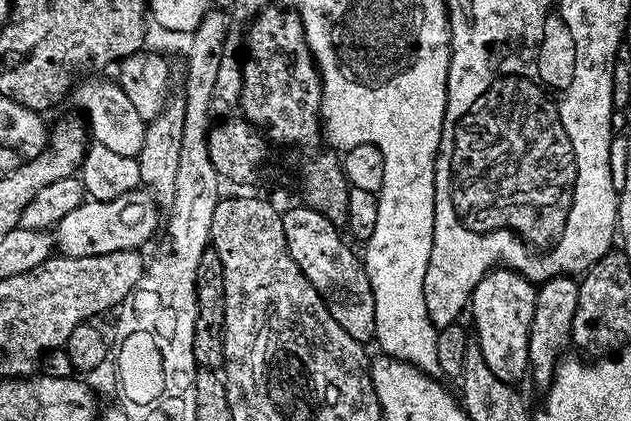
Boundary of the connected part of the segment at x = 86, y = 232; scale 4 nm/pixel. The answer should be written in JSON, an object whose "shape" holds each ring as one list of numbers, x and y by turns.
{"shape":[[139,188,116,200,87,200,77,206,64,220,53,227,52,237,57,253,68,258,100,256,121,250,138,250,154,234,158,226,160,207,149,190]]}

